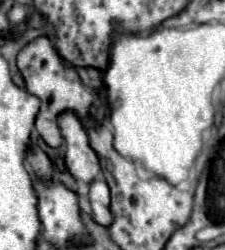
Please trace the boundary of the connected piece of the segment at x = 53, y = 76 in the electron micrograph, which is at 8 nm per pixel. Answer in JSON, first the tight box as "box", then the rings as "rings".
{"box":[17,36,93,148],"rings":[[[39,36],[33,42],[29,42],[17,56],[17,66],[19,72],[25,80],[25,88],[29,94],[37,96],[41,100],[41,108],[39,114],[35,118],[35,128],[41,134],[41,138],[51,146],[51,148],[59,148],[63,144],[63,136],[57,124],[59,114],[63,112],[73,112],[77,118],[81,118],[83,122],[89,118],[91,114],[91,106],[93,106],[93,94],[81,84],[79,78],[67,78],[67,62],[59,56],[59,52],[55,50],[53,42],[47,36]]]}

